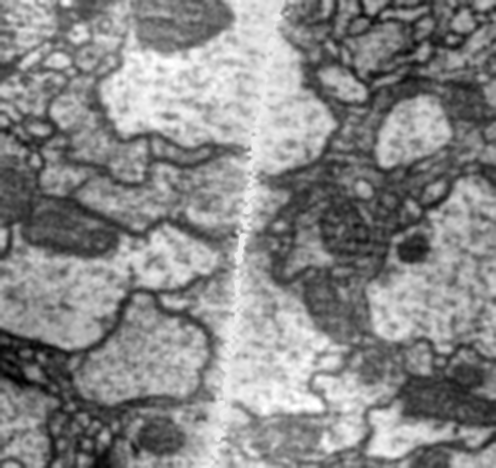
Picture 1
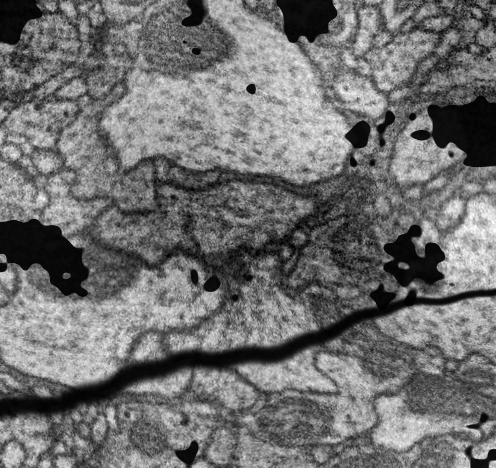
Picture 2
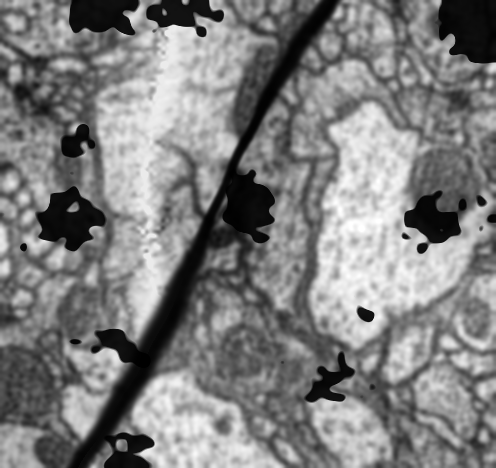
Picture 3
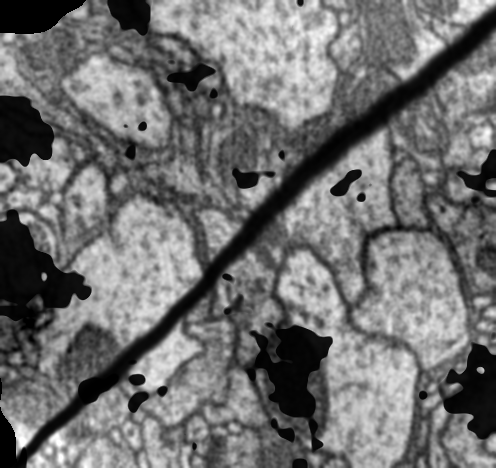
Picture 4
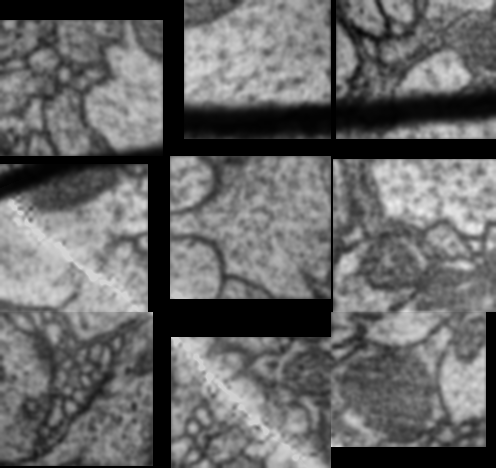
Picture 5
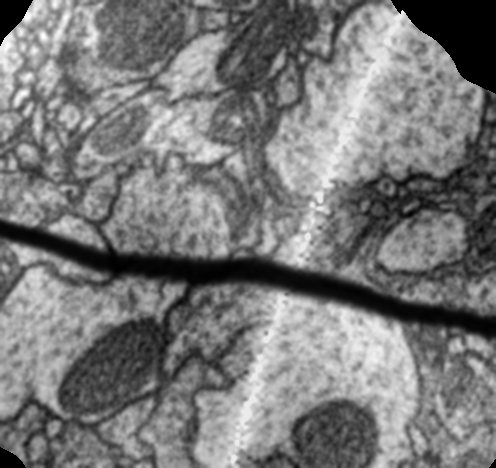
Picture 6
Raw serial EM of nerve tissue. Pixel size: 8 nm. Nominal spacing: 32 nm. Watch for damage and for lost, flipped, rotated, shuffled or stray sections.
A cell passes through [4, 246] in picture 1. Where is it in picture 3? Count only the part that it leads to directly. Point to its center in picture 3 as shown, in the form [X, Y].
[269, 24]

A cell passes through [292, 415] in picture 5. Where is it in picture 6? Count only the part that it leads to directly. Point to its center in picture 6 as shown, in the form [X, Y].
[71, 115]

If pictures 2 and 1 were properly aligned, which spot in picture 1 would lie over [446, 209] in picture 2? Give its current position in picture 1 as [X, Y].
[429, 188]

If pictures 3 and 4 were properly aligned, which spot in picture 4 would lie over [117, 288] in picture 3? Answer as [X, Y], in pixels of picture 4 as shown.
[401, 151]

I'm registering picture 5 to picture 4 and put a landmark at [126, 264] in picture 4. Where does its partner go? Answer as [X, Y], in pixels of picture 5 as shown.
[313, 23]

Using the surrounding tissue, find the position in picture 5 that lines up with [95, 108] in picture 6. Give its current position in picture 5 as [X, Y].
[320, 404]

